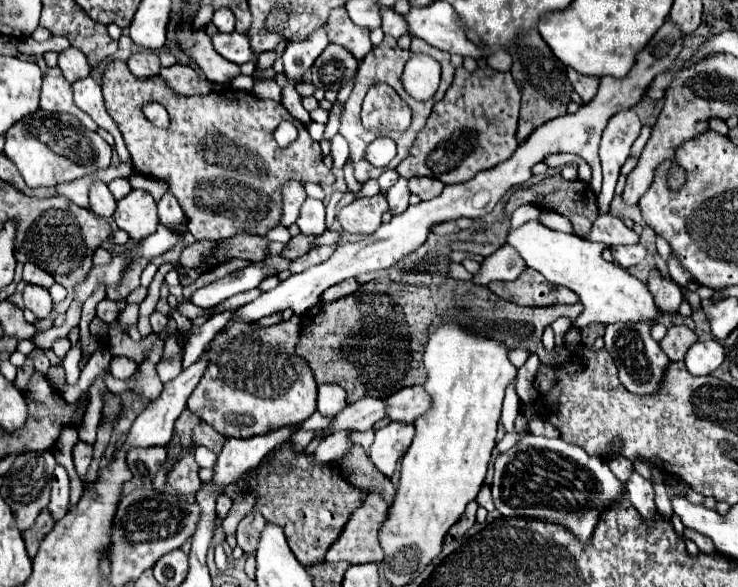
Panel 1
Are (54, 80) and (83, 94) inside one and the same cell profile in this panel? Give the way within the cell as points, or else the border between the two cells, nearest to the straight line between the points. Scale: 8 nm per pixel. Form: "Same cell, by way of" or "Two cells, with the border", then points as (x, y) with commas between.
Two cells, with the border (72, 84), (75, 104), (80, 109), (82, 109), (82, 111), (85, 111), (88, 115), (90, 115), (90, 117), (98, 124), (99, 128)

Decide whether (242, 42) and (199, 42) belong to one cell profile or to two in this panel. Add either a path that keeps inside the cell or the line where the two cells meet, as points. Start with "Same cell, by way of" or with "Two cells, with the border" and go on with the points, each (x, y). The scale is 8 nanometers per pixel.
Two cells, with the border (211, 37), (213, 48), (224, 59), (240, 66)

